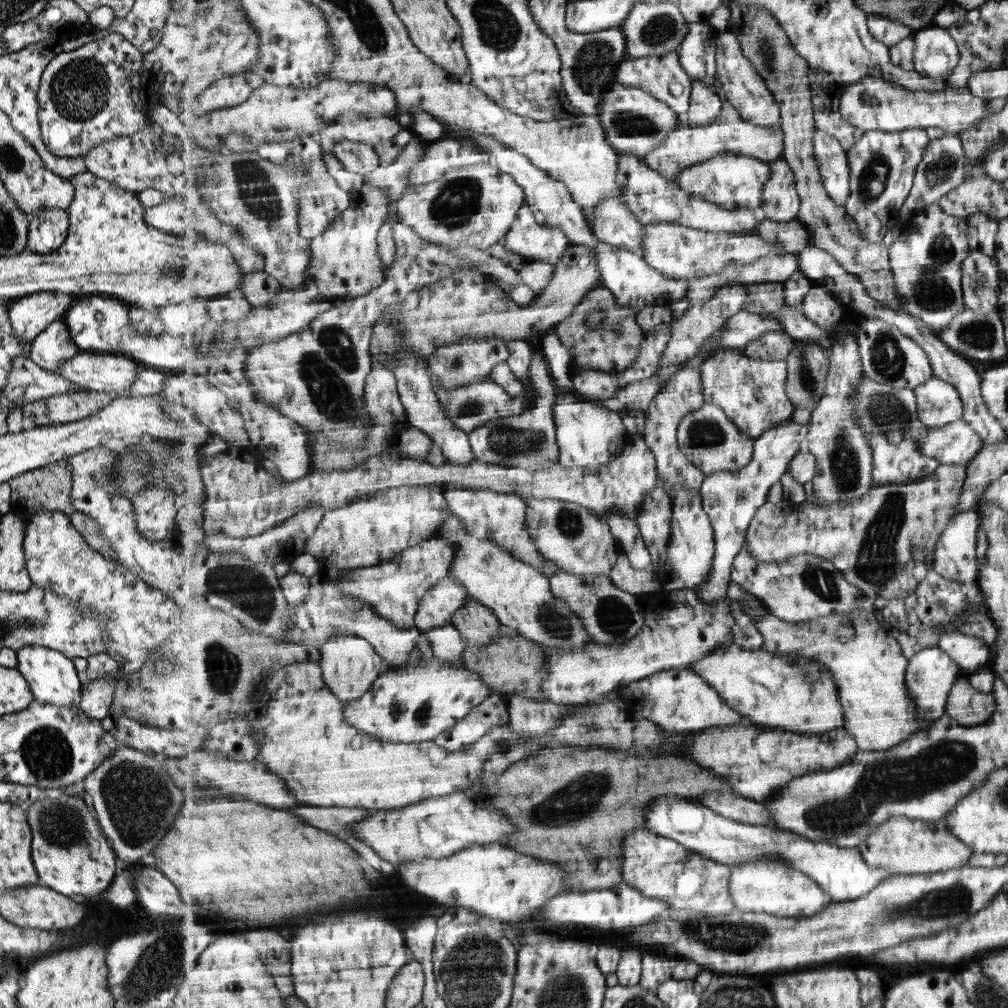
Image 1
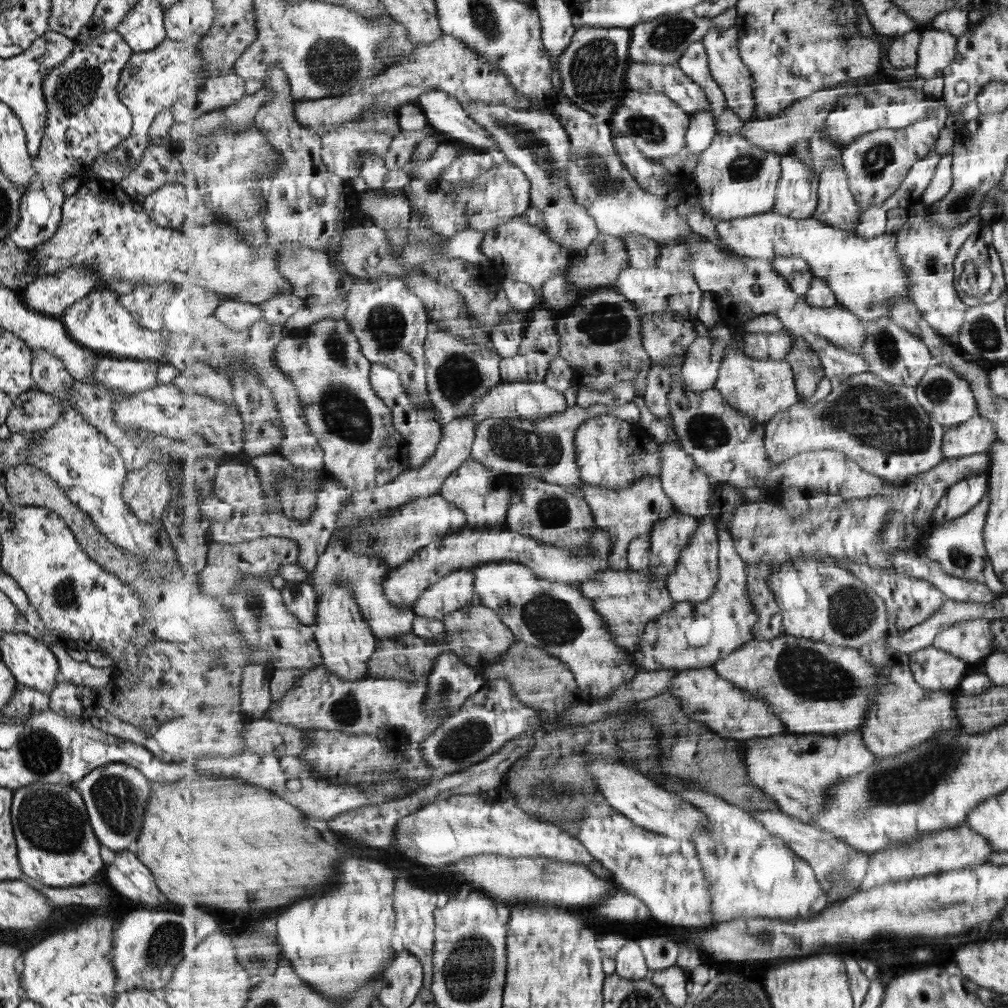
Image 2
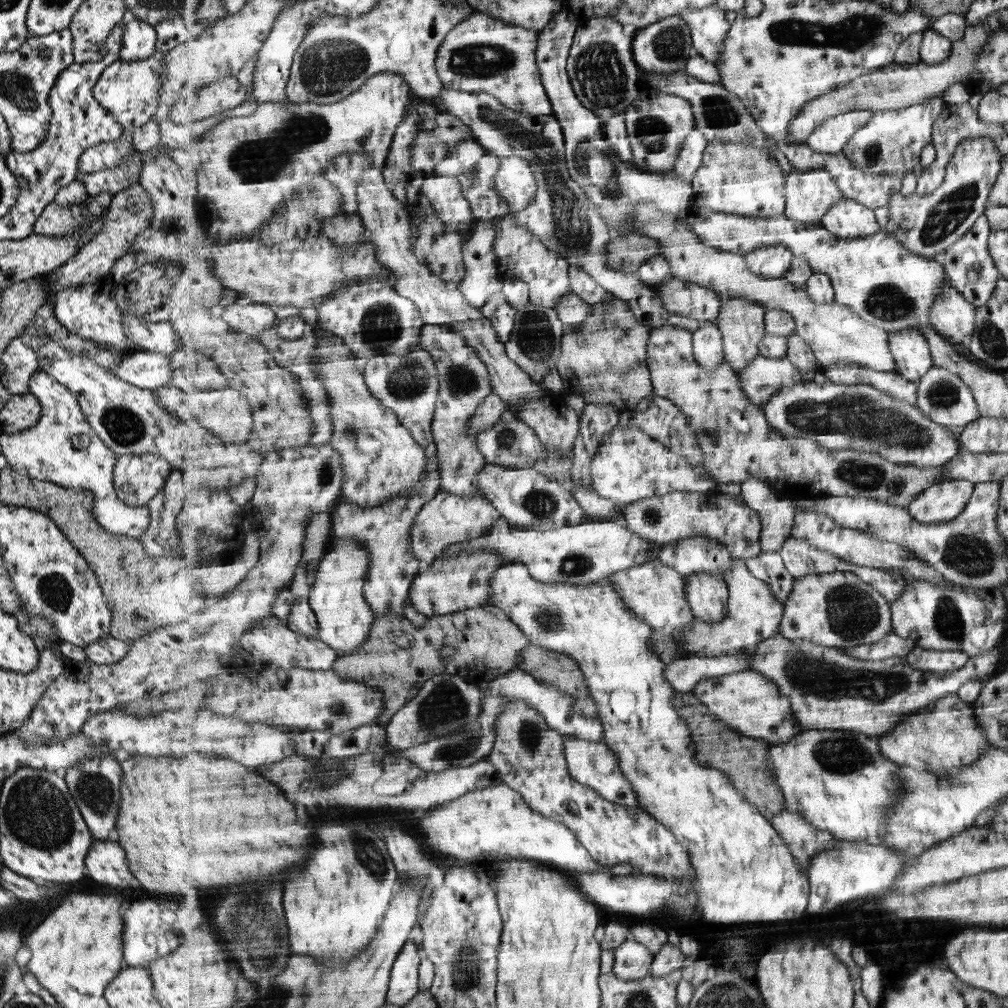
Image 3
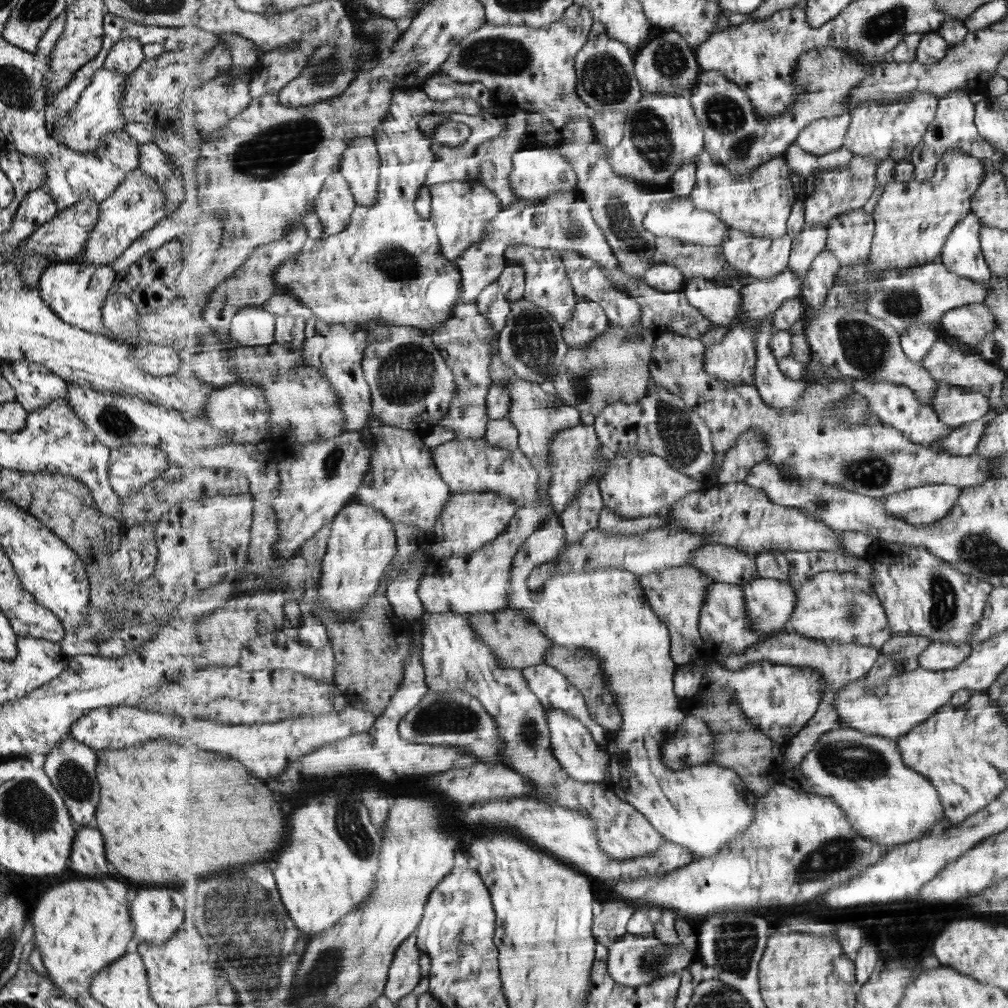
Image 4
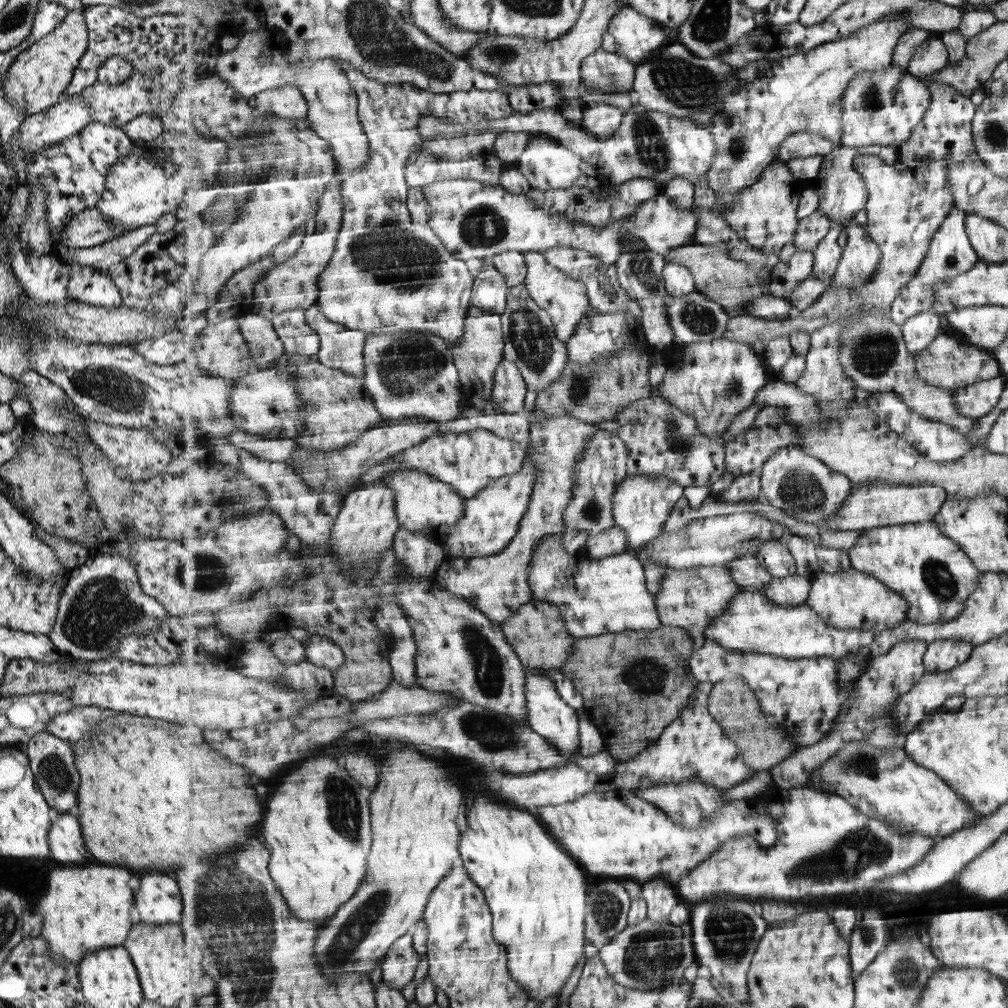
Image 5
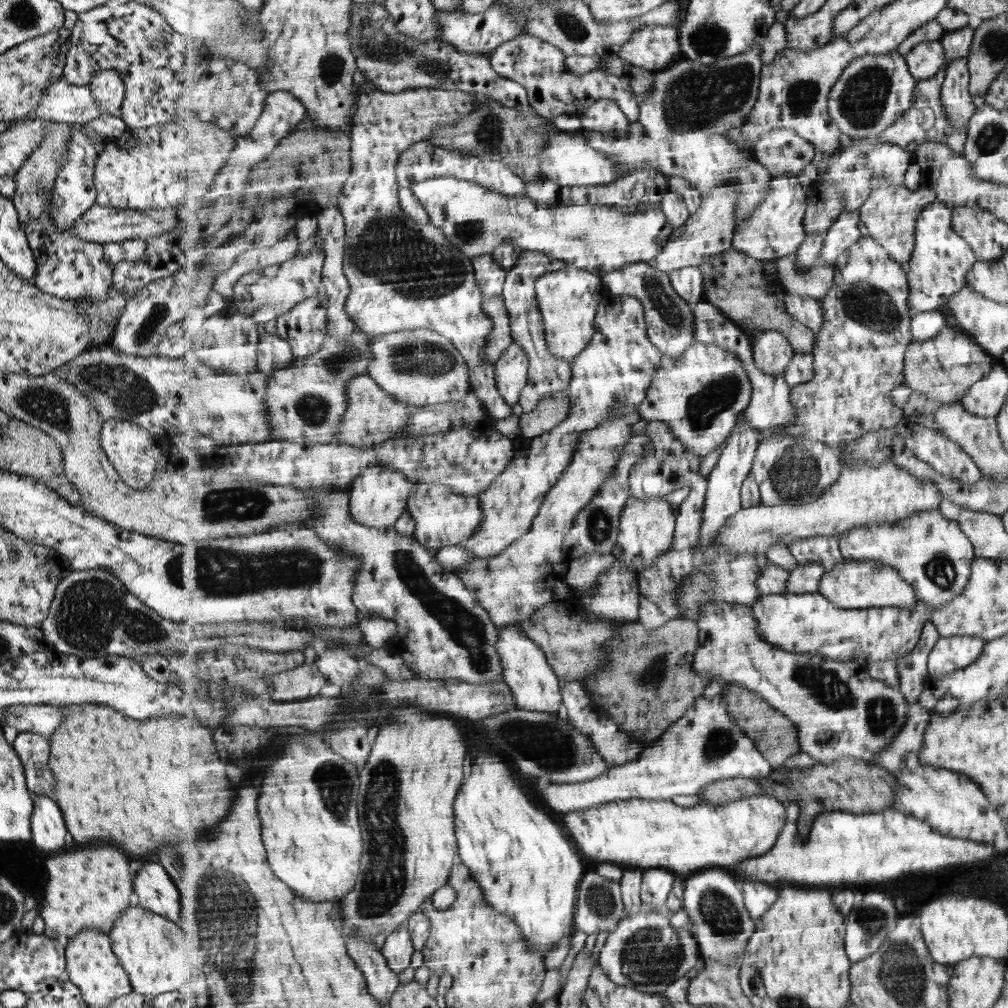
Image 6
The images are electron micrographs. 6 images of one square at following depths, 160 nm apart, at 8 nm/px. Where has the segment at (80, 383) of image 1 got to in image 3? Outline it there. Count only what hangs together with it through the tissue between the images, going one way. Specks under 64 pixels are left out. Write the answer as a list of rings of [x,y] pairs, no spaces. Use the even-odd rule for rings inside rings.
[[[134,350],[124,354],[122,359],[112,366],[111,373],[117,378],[153,391],[171,383],[171,357],[166,354],[145,350]]]

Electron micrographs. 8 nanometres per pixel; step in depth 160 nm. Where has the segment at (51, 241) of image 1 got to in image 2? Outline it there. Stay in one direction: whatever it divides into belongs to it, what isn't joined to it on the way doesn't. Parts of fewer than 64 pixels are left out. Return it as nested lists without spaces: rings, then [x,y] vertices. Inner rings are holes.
[[[117,31],[92,33],[87,44],[76,42],[63,63],[43,77],[43,100],[48,111],[37,155],[30,162],[36,175],[18,200],[19,221],[8,234],[17,248],[31,251],[45,242],[61,220],[63,181],[78,176],[97,156],[129,136],[131,115],[118,101],[116,86],[131,53]]]

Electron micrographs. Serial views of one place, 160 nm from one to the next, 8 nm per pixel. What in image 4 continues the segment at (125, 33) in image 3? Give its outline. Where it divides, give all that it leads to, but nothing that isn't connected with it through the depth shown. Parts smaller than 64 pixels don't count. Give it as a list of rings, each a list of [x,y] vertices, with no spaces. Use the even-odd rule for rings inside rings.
[[[123,38],[109,49],[102,68],[117,73],[131,73],[145,58],[143,45],[137,39]]]

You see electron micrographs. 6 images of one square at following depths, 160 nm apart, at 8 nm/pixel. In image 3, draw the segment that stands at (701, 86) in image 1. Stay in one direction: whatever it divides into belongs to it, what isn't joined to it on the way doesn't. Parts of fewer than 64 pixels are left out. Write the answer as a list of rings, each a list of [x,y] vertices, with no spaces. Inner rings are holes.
[[[696,129],[694,135],[689,136],[684,144],[684,150],[678,156],[674,171],[685,180],[692,182],[697,169],[702,165],[705,149],[709,144],[704,133]]]

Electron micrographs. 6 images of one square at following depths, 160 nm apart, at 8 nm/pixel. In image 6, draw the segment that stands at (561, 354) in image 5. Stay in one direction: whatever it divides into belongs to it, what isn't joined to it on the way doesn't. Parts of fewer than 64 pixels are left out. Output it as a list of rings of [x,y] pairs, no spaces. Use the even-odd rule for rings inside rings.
[[[522,251],[517,262],[506,276],[503,295],[512,320],[512,337],[514,343],[524,346],[530,360],[528,383],[524,390],[521,391],[519,399],[519,405],[521,405],[523,413],[533,413],[533,410],[537,409],[537,405],[544,398],[549,398],[556,392],[568,390],[572,382],[571,362],[555,356],[548,349],[548,341],[545,336],[546,328],[536,293],[537,279],[545,273],[557,272],[561,268],[568,268],[564,260],[560,262],[558,259],[547,256],[546,253],[541,251]]]

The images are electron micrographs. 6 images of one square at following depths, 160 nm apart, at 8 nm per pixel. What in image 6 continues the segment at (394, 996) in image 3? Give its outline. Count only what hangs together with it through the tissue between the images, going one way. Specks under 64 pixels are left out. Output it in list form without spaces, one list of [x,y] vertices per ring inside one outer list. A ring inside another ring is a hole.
[[[407,925],[388,935],[380,951],[385,956],[389,968],[397,974],[409,968],[416,948]]]

